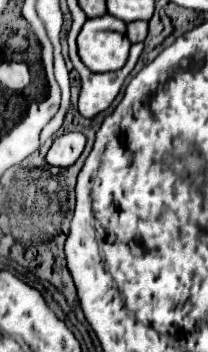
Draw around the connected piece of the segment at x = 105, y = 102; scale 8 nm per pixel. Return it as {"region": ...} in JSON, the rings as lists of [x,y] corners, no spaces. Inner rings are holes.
{"region":[[[80,16],[80,20],[76,20],[76,24],[72,24],[72,30],[68,32],[68,44],[70,44],[70,60],[72,60],[74,68],[78,70],[80,78],[82,78],[82,92],[80,92],[80,98],[78,98],[78,110],[80,110],[80,114],[84,118],[94,118],[96,114],[110,108],[110,104],[116,100],[126,76],[136,66],[144,44],[132,44],[130,58],[128,58],[128,62],[124,64],[122,70],[106,72],[106,74],[90,72],[82,64],[82,60],[78,56],[78,48],[76,48],[76,38],[78,38],[80,30],[82,30],[80,24],[84,24],[84,22],[86,22],[84,16]]]}

